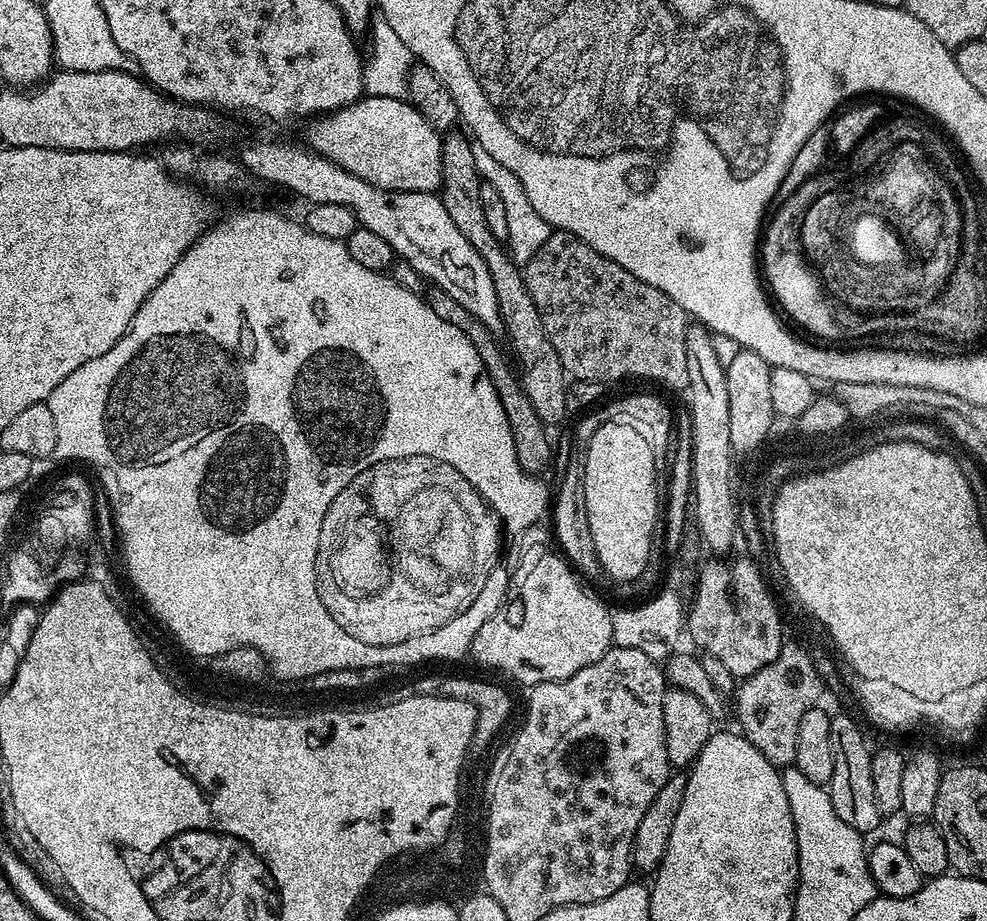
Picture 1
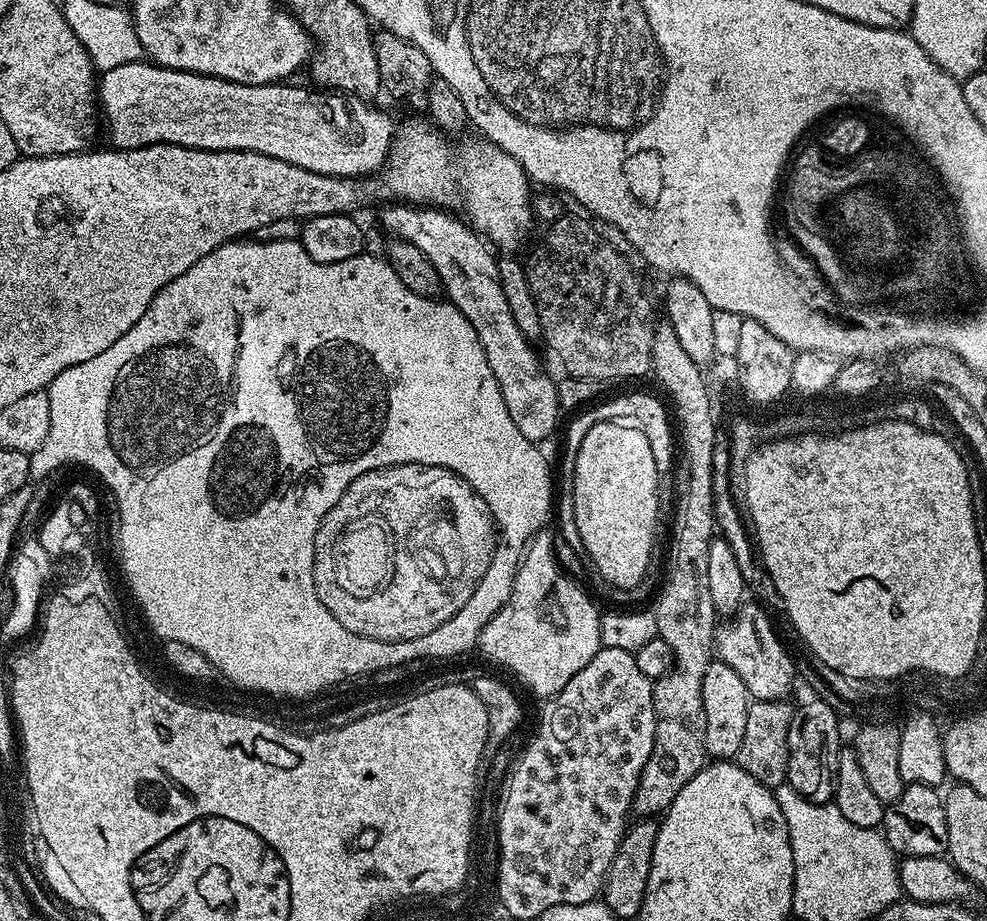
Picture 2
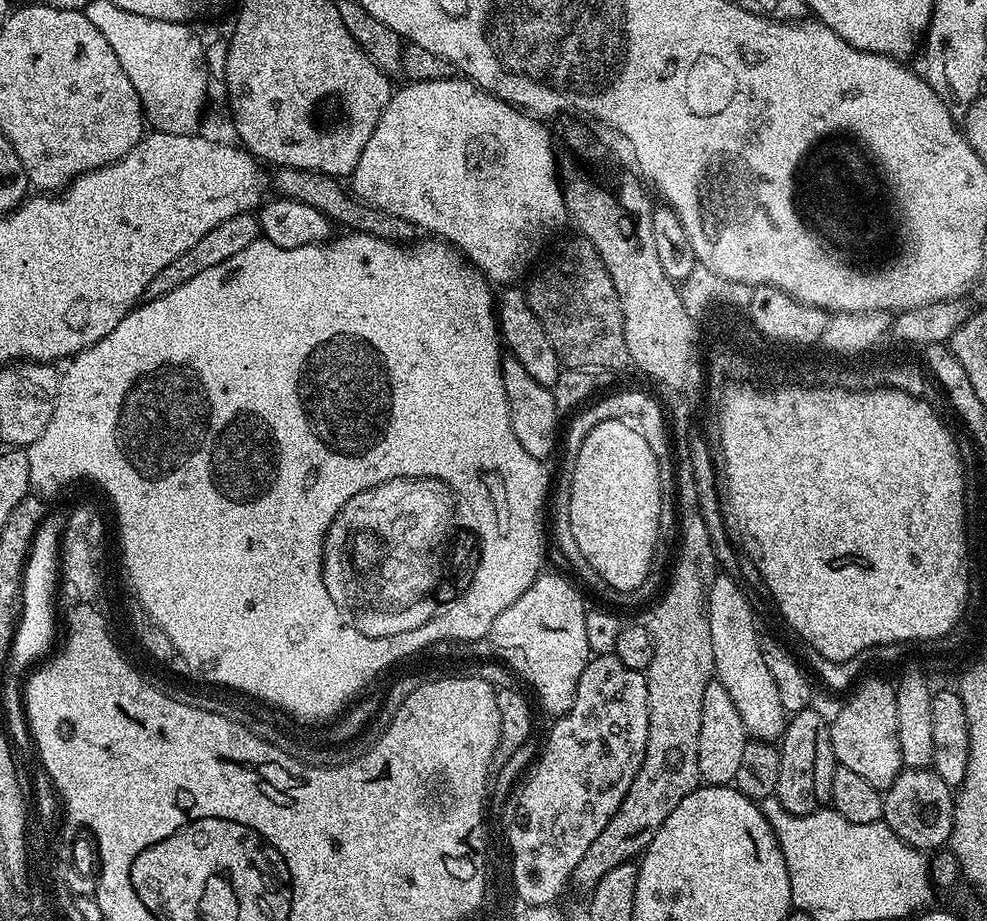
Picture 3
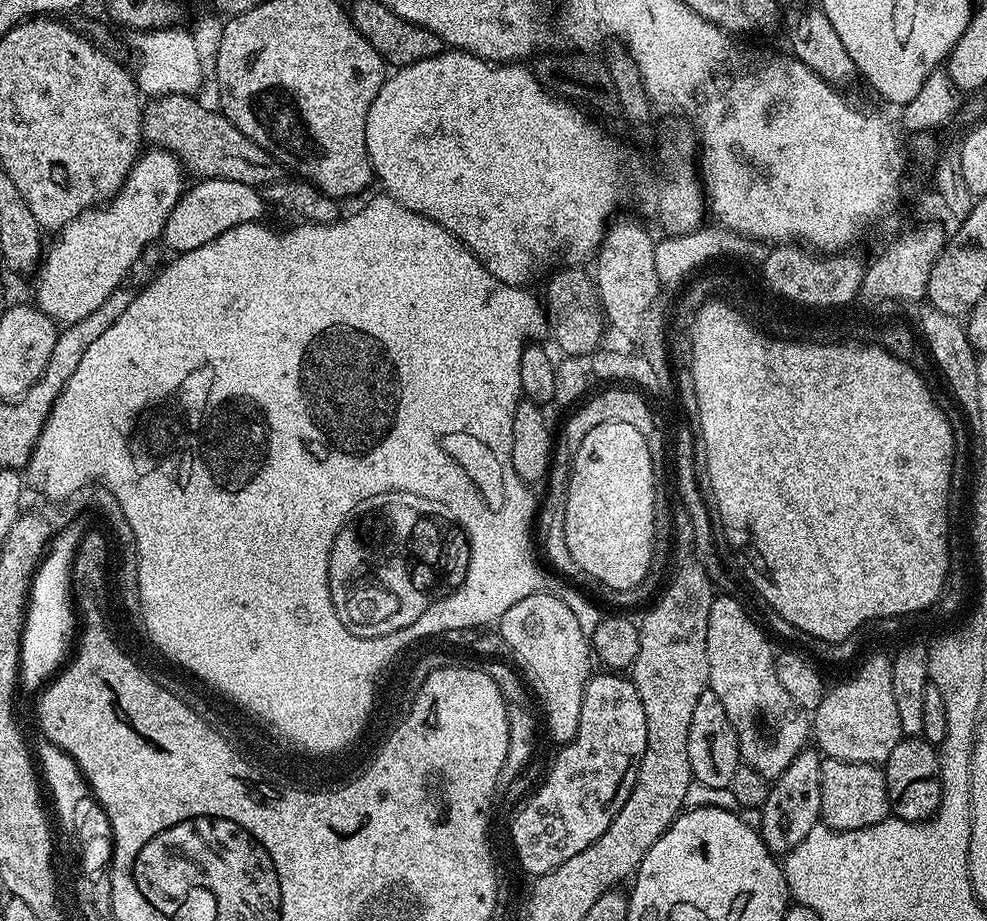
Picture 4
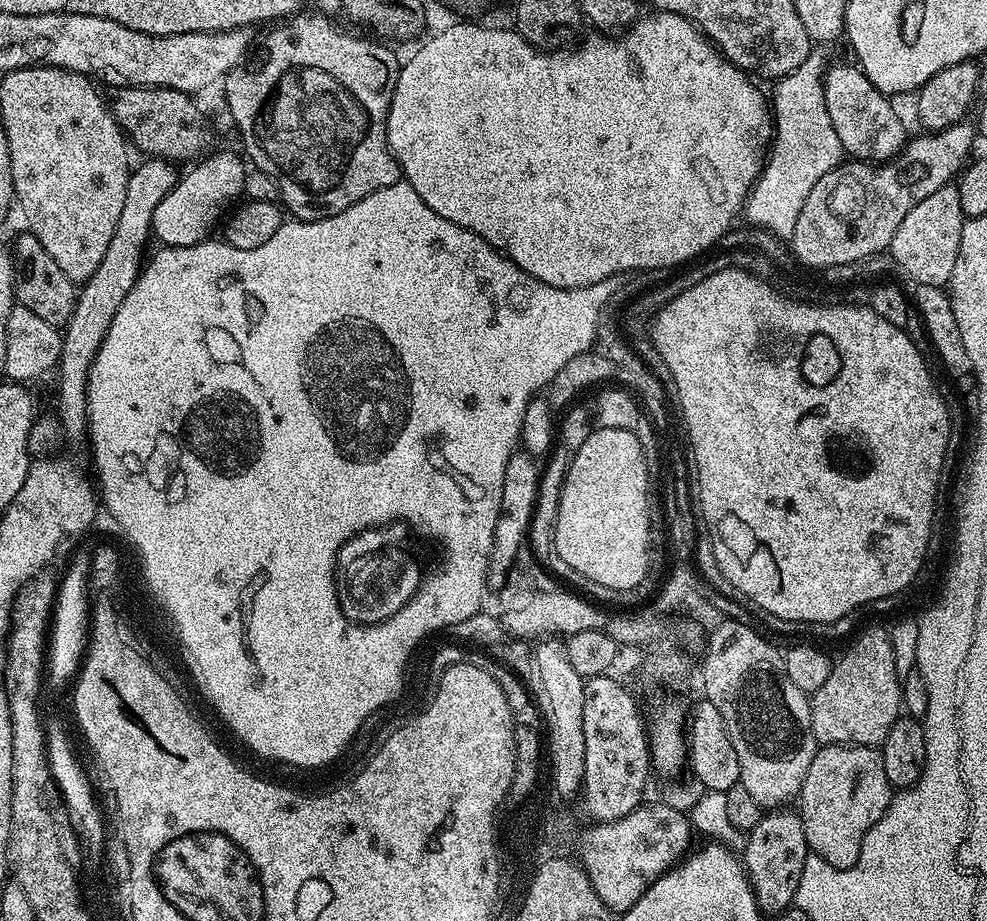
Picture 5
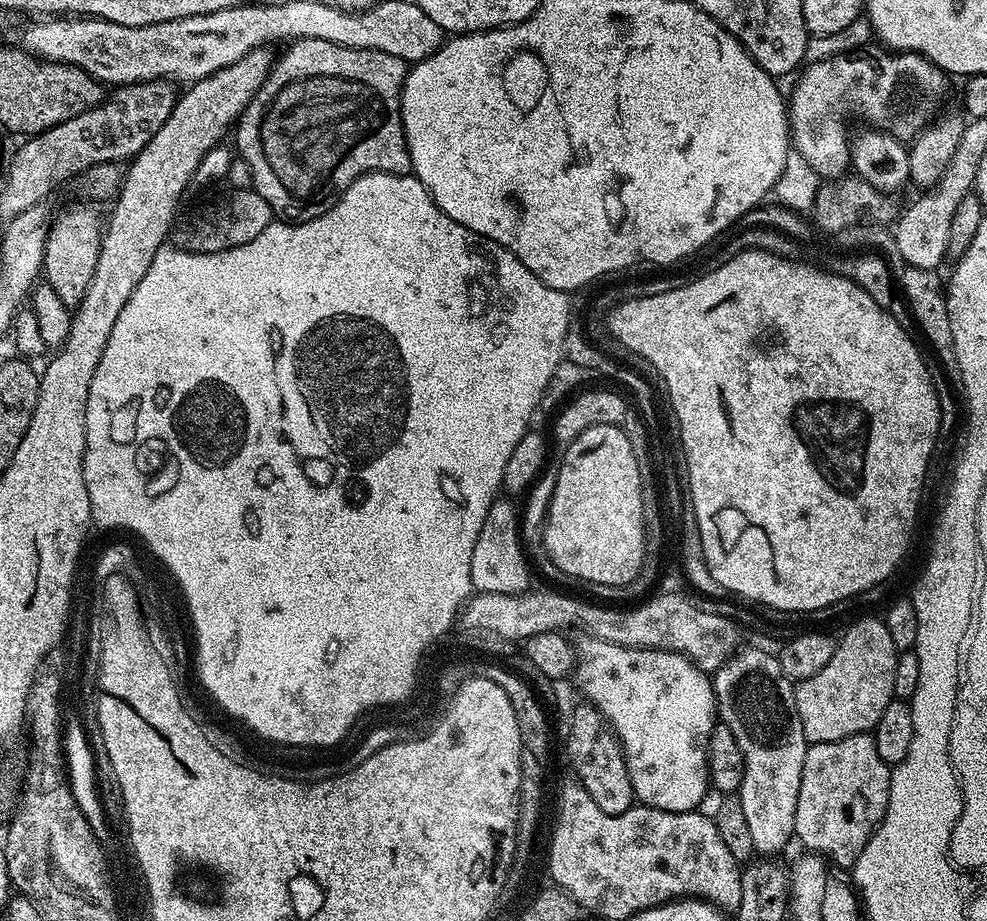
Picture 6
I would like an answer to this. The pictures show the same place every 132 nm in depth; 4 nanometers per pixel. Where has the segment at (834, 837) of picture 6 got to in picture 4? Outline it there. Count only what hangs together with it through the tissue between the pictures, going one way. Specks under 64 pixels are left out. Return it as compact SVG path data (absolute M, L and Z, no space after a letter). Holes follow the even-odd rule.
M825 759L822 763L822 806L820 819L835 832L849 832L855 828L874 826L889 819L888 787L884 781L883 771L875 764L842 762Z

